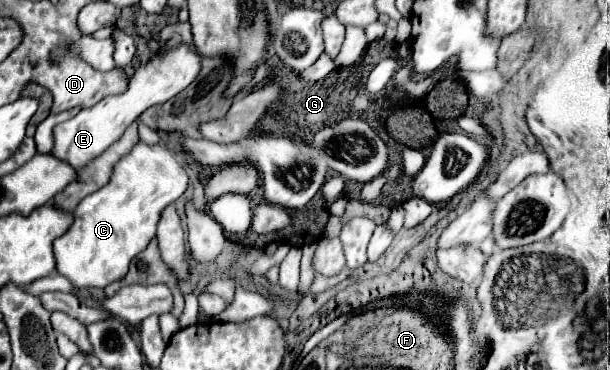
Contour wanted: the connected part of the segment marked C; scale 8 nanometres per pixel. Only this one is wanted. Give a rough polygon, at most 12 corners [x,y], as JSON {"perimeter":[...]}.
{"perimeter":[[139,142],[53,242],[75,288],[127,274],[187,190],[185,152]]}

